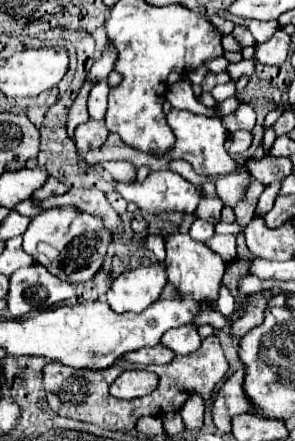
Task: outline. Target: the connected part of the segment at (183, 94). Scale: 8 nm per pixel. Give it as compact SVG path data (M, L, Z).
M182 77L182 79L169 86L165 97L173 108L210 115L210 117L220 117L216 111L212 111L212 109L205 107L196 100L191 81L187 77Z

